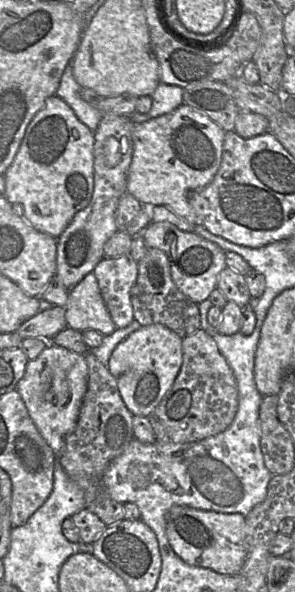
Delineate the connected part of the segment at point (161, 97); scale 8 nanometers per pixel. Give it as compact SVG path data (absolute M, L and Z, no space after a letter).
M159 83L151 95L152 106L147 114L134 112L129 116L133 124L140 124L158 116L168 114L183 104L184 89L164 83Z

